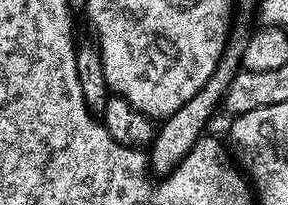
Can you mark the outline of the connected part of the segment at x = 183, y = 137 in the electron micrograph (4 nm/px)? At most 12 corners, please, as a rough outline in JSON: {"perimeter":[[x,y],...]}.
{"perimeter":[[233,40],[198,95],[163,118],[150,165],[167,175],[205,136],[245,42]]}

